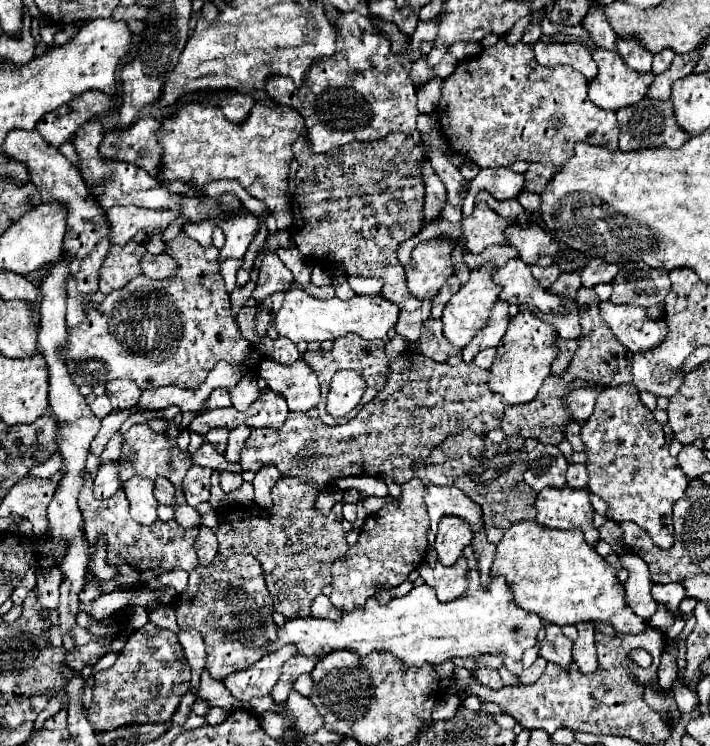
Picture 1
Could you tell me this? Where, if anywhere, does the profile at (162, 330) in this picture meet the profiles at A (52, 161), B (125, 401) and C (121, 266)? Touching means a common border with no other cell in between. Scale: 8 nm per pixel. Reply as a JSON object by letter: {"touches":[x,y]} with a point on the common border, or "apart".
{"A":{"touches":[84,315]},"B":{"touches":[128,379]},"C":{"touches":[124,284]}}

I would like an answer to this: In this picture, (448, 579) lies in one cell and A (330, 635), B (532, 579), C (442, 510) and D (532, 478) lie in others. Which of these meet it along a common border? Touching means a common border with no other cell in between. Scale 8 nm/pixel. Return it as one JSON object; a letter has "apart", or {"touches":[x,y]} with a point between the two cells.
{"A":{"touches":[457,597]},"B":"apart","C":"apart","D":"apart"}

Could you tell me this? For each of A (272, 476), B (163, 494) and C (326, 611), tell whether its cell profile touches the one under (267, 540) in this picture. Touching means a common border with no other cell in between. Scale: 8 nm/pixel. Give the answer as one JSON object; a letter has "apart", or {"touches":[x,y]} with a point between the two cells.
{"A":{"touches":[270,495]},"B":"apart","C":{"touches":[312,602]}}

